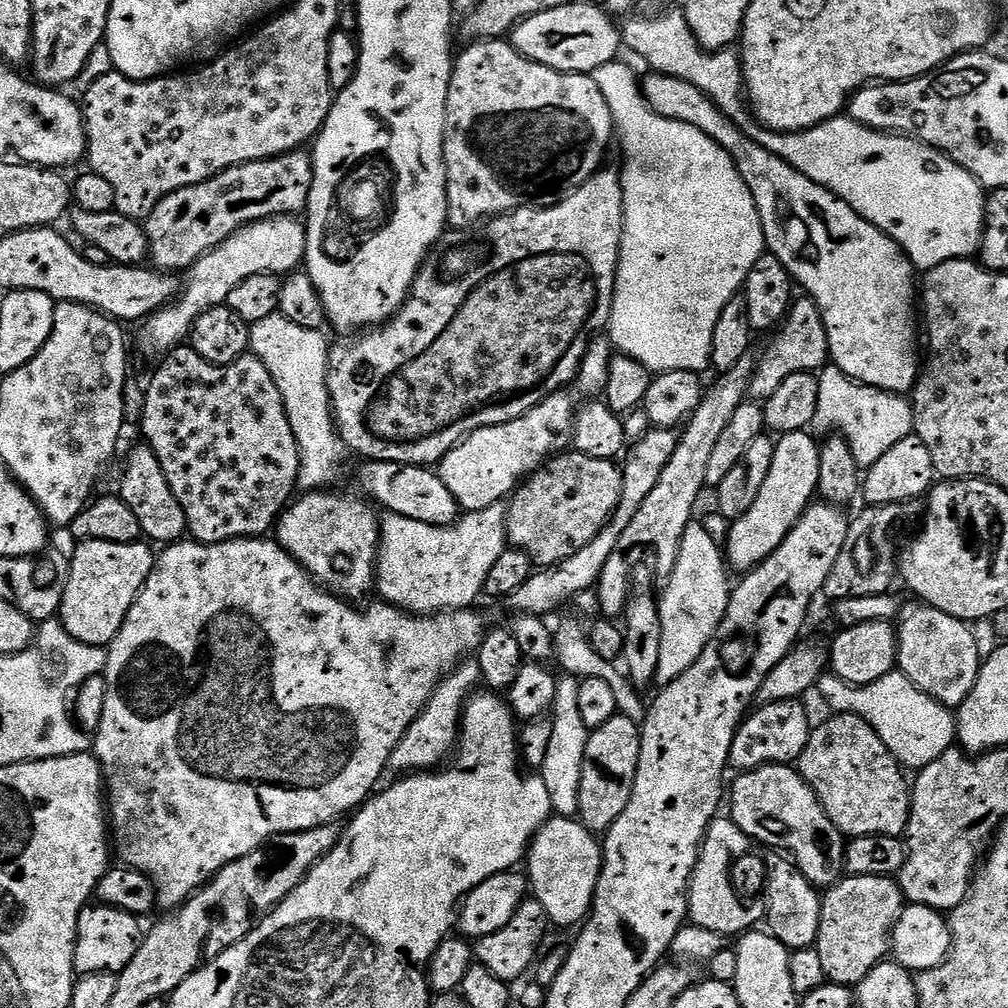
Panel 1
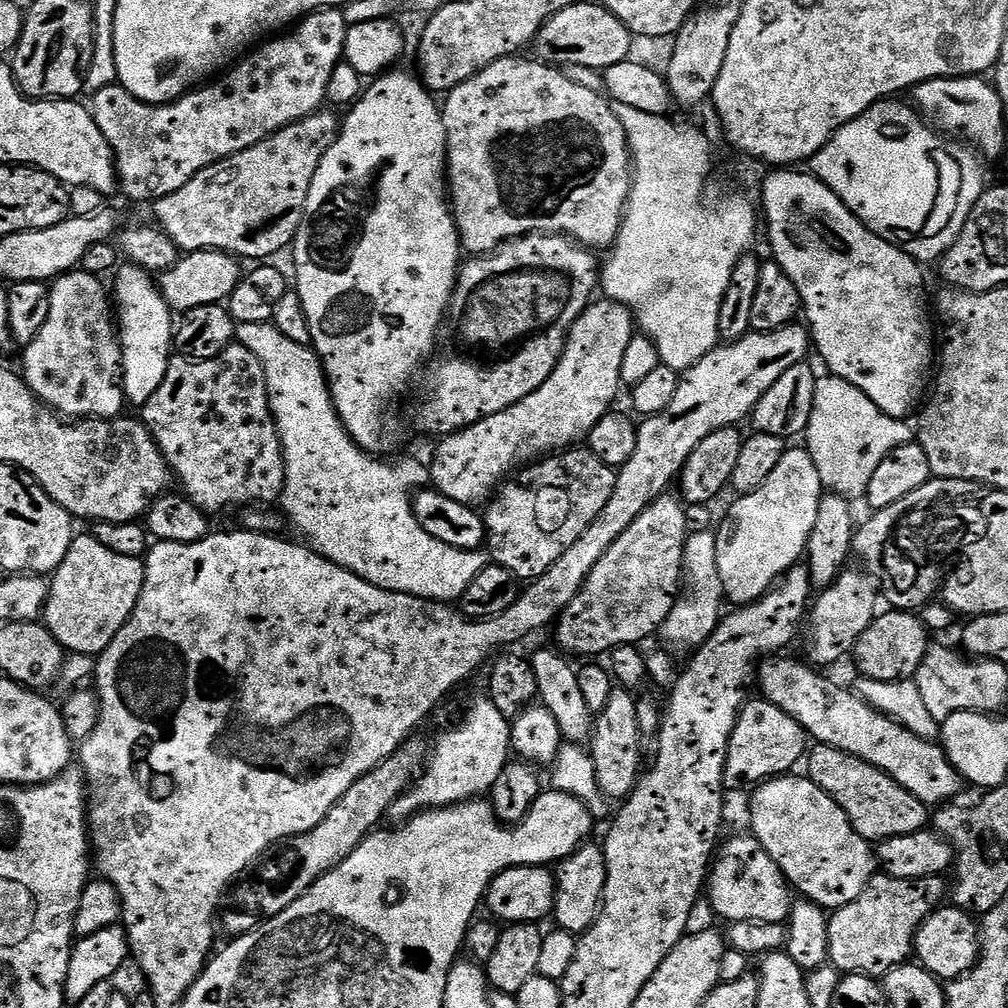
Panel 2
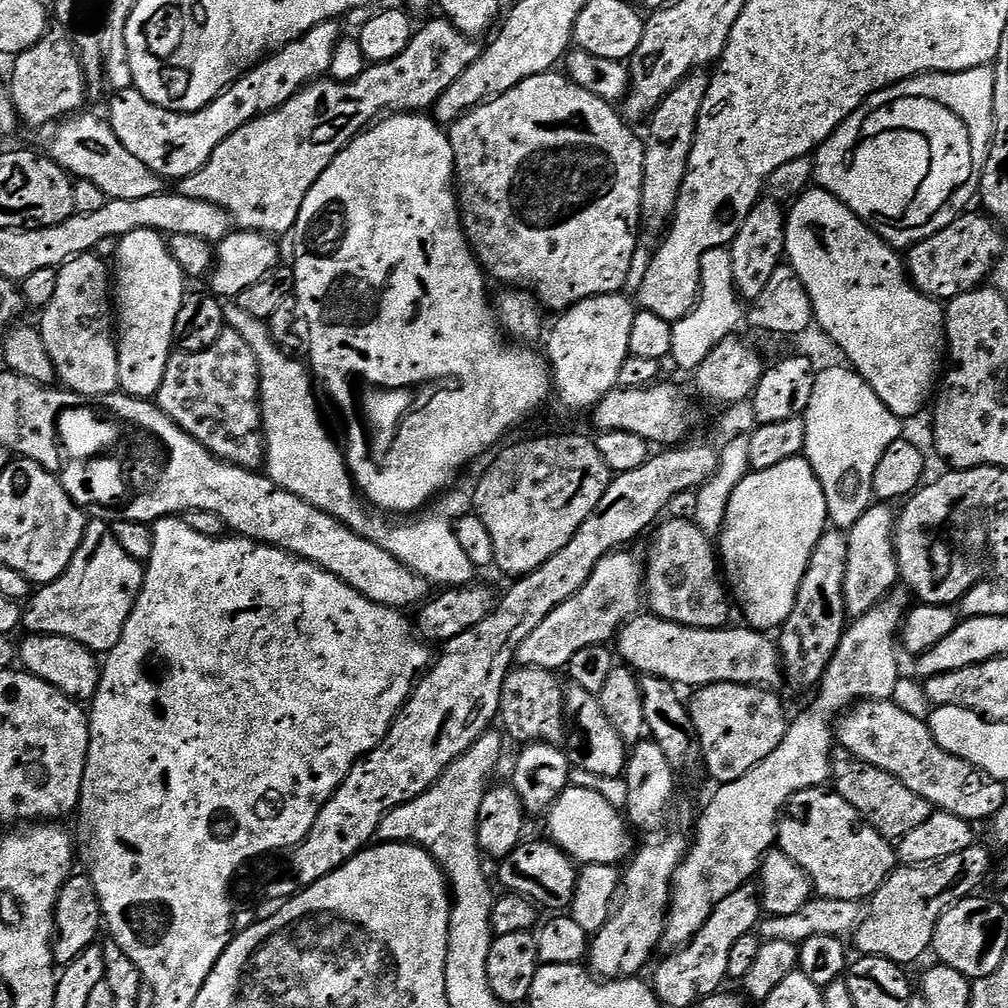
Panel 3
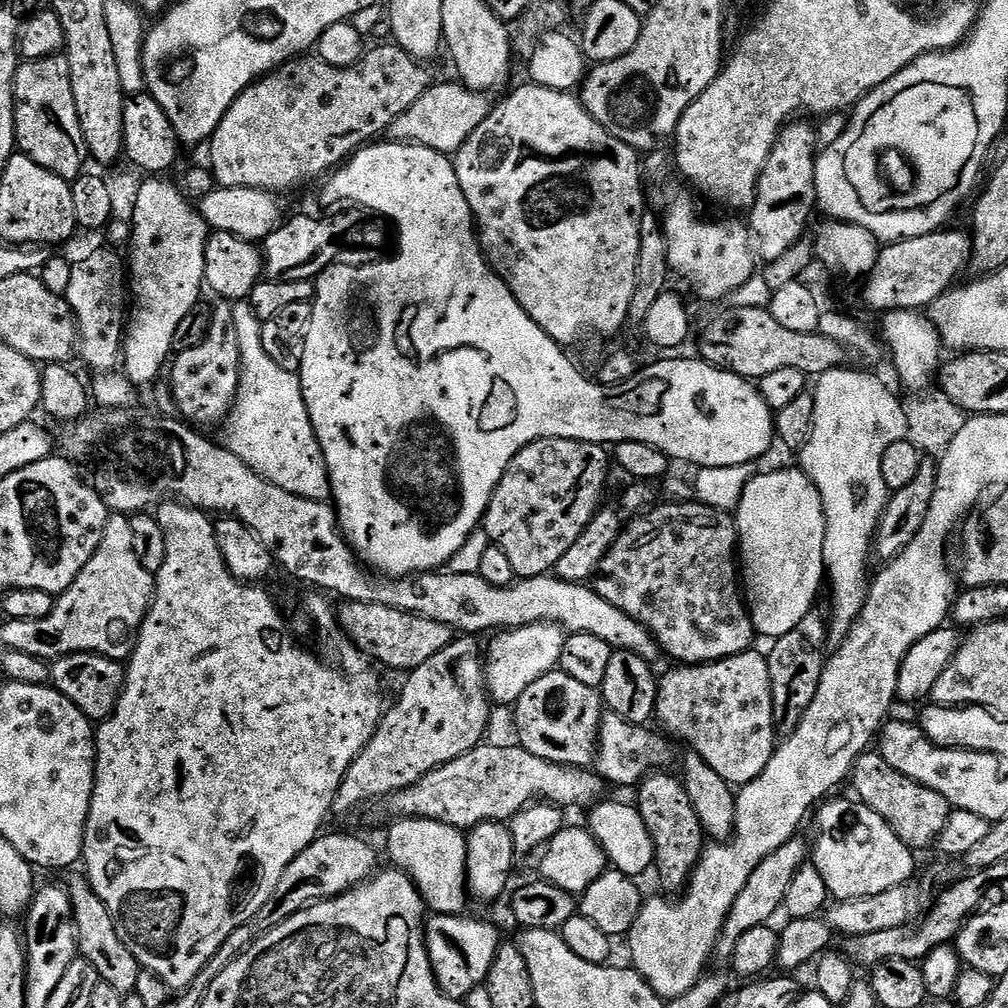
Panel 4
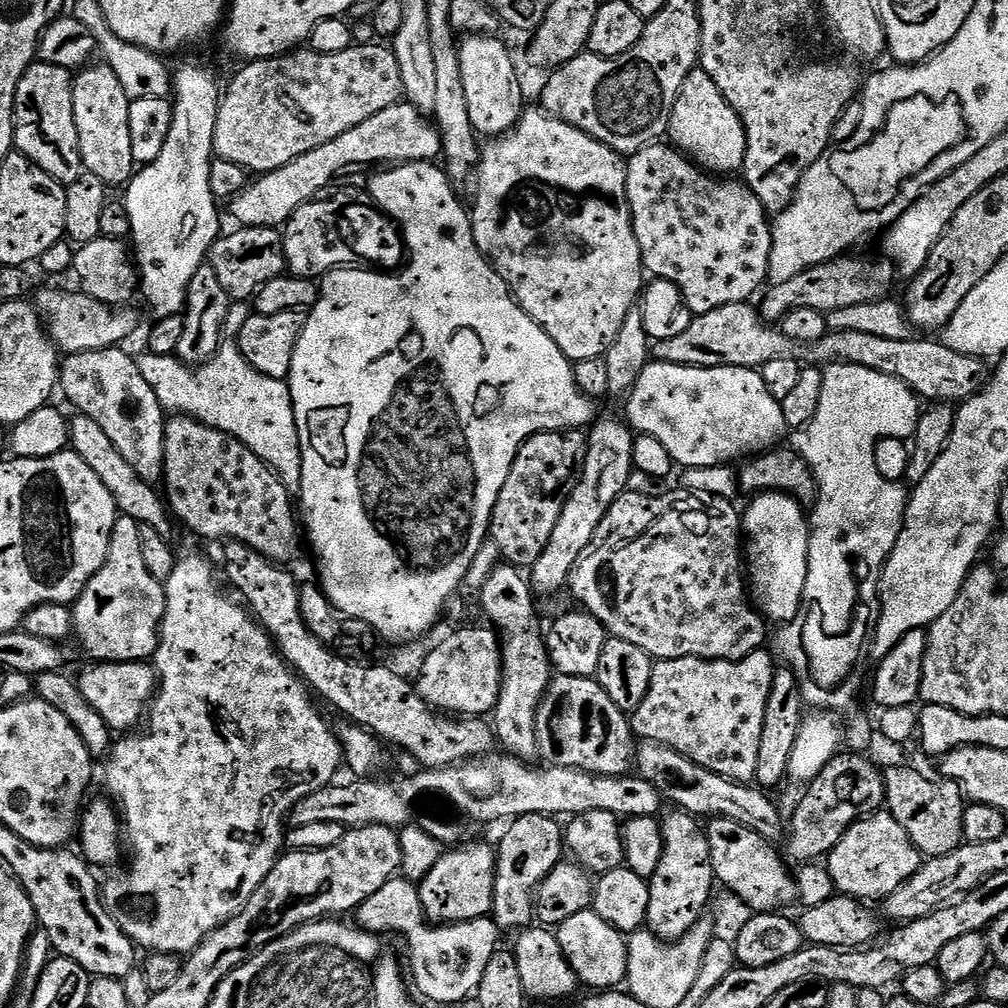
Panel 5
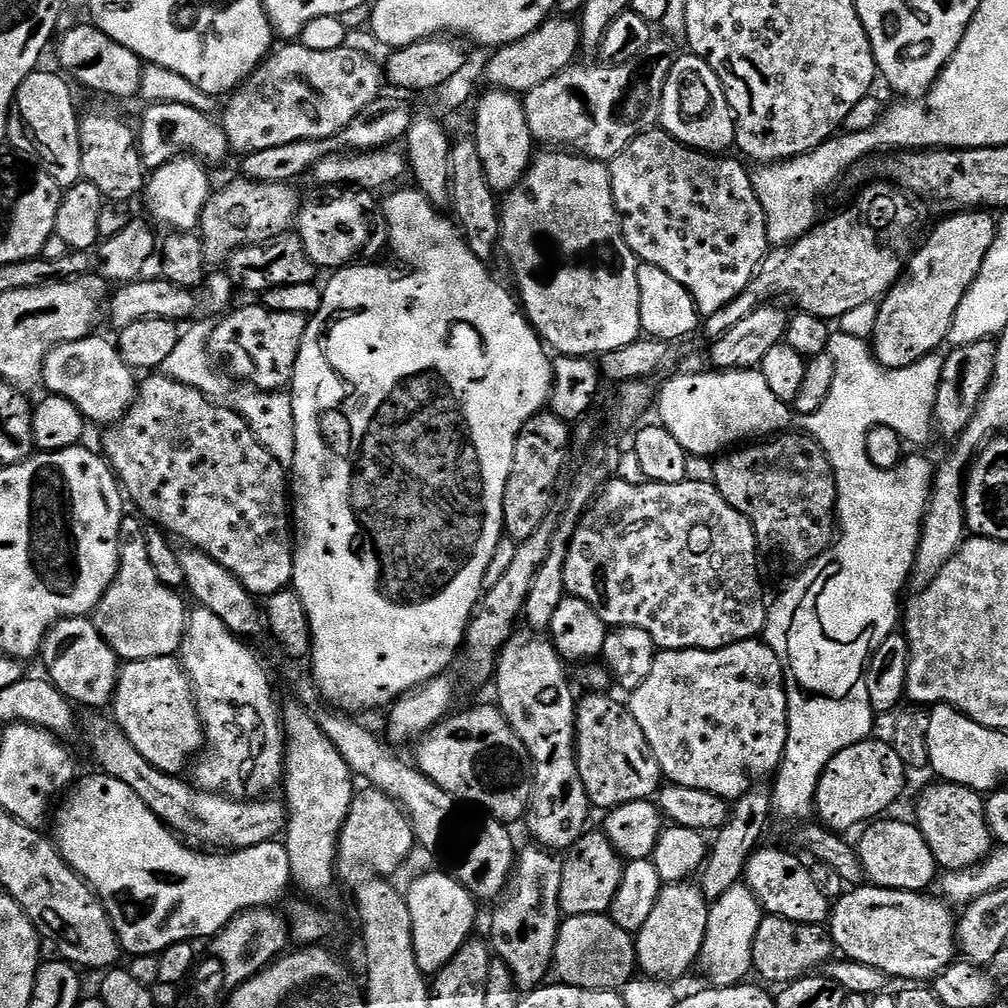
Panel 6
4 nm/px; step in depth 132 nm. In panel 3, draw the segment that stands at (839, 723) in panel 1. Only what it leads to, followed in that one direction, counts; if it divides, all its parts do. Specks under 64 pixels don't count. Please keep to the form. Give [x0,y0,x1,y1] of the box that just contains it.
[830,747,934,842]

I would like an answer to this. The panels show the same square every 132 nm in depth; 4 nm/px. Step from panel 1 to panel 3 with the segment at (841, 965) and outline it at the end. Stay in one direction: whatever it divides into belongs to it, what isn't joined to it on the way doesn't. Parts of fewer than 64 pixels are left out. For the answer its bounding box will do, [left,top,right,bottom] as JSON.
[856,843,992,966]

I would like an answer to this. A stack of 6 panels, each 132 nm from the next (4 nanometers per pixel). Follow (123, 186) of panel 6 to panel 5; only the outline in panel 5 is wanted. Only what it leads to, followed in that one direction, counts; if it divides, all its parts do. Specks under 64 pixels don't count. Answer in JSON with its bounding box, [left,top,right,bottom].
[72,63,137,186]

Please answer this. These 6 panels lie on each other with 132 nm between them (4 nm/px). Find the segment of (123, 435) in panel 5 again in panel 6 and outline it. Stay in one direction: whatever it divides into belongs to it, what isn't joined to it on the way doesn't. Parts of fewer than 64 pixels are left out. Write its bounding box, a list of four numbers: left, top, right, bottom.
[42,334,138,426]

